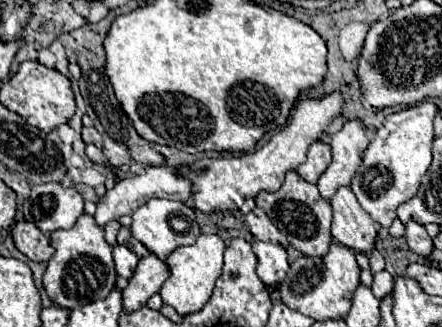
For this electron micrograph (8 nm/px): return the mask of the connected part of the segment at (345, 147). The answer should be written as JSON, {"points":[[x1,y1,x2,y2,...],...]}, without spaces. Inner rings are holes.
{"points":[[346,120,344,126,332,134,332,162,318,180,322,198,332,198,336,188,350,186,356,168,362,162,362,154,368,148,368,132,362,120]]}

